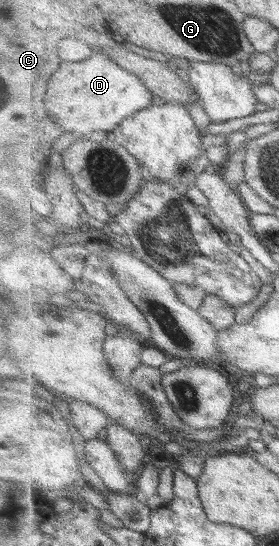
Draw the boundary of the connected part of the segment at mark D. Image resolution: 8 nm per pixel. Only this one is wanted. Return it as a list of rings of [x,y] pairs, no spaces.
[[[94,55],[80,63],[62,63],[50,83],[54,83],[50,87],[50,115],[66,133],[113,132],[126,118],[152,105],[152,94],[146,84],[133,72],[118,66],[109,55]]]

